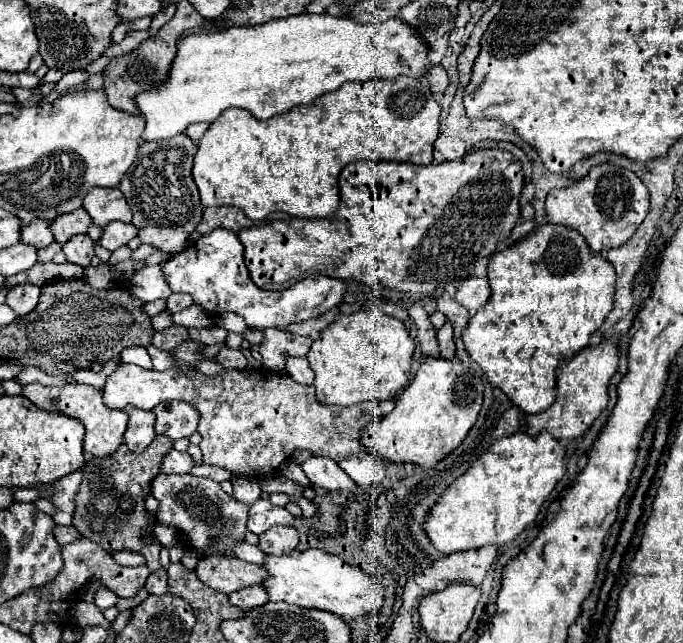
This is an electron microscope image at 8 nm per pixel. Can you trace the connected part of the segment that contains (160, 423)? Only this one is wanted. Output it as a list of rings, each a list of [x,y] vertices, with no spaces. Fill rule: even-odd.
[[[162,402],[154,408],[156,434],[172,440],[190,438],[198,426],[198,412],[186,402]]]

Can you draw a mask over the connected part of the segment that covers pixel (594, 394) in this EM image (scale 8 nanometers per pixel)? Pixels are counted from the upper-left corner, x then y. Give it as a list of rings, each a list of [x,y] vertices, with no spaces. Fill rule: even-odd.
[[[608,336],[596,346],[586,346],[572,360],[562,362],[556,370],[556,376],[558,376],[556,402],[540,414],[524,416],[528,422],[526,432],[538,434],[546,430],[558,440],[562,438],[570,440],[570,438],[582,436],[608,404],[608,384],[618,370],[618,344],[620,340],[616,336]]]

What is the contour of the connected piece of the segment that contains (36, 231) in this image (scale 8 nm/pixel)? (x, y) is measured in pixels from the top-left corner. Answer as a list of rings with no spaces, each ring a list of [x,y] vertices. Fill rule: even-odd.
[[[34,220],[32,224],[28,226],[22,226],[22,234],[20,234],[20,240],[34,246],[34,248],[44,248],[48,244],[54,242],[54,236],[48,228],[48,220]]]

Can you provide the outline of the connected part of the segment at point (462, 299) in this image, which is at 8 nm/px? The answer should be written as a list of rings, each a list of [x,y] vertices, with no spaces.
[[[470,278],[462,282],[456,292],[456,302],[468,308],[470,312],[480,310],[488,302],[488,298],[490,298],[488,278]]]

